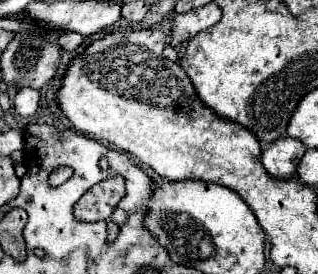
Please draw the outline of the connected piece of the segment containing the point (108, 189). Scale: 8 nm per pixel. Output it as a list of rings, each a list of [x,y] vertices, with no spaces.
[[[110,176],[88,190],[74,206],[78,222],[104,220],[112,214],[118,200],[124,196],[124,182],[120,176]]]

